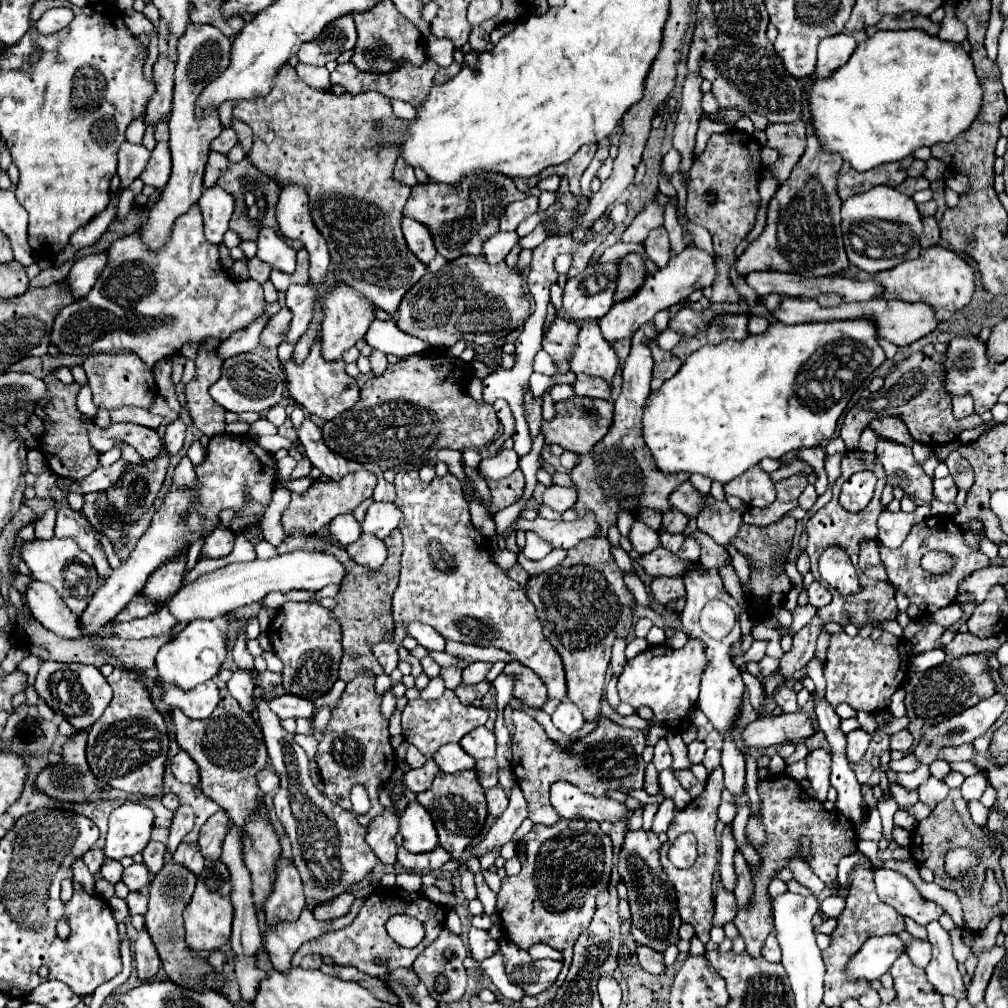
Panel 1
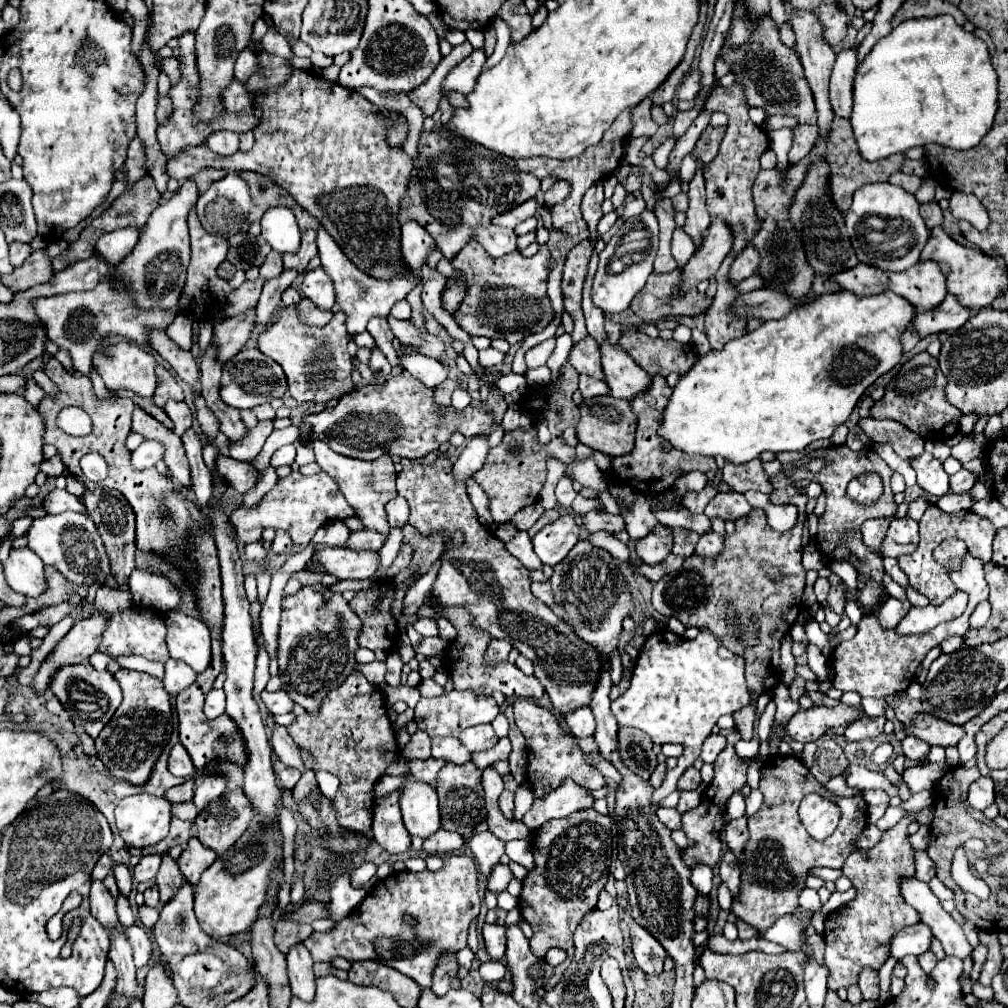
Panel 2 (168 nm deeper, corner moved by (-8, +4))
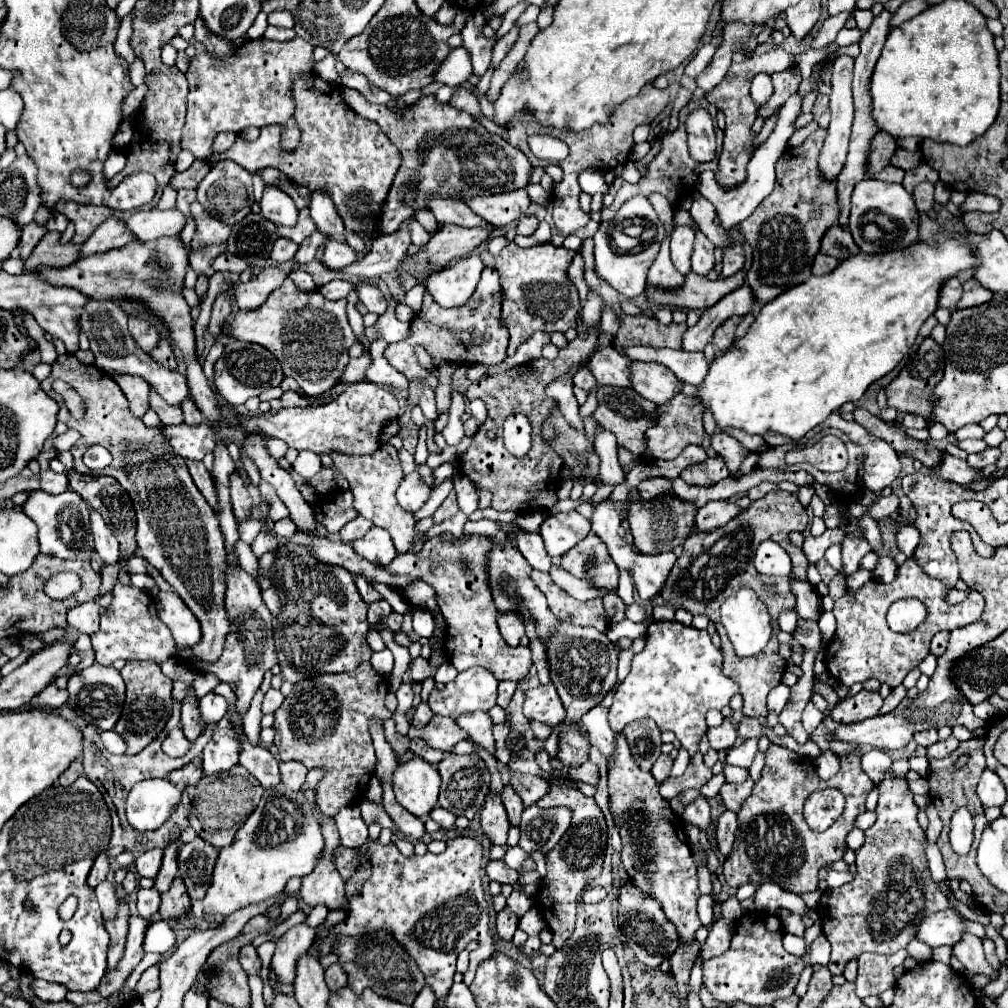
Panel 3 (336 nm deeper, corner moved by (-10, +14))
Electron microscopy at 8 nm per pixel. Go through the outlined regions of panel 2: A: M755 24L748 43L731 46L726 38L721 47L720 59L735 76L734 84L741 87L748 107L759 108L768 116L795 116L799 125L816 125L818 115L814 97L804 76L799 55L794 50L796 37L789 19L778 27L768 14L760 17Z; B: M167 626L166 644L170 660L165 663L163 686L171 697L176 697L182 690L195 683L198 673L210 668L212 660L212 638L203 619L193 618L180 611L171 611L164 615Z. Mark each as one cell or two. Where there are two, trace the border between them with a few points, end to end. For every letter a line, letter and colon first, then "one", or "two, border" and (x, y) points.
A: two, border (778, 27), (780, 39), (793, 48)
B: two, border (170, 659), (174, 658), (186, 663), (197, 673)

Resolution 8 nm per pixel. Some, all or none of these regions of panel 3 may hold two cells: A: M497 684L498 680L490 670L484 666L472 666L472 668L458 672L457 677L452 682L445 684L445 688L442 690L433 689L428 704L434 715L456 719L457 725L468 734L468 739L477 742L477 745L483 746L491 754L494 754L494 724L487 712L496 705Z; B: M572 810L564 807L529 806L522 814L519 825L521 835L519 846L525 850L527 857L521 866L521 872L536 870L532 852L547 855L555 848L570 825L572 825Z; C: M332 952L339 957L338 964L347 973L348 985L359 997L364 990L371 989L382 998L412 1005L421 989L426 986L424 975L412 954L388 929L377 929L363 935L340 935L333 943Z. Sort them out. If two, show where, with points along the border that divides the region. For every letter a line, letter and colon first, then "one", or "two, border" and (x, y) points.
A: two, border (486, 712), (478, 709), (461, 713), (455, 718)
B: one
C: one

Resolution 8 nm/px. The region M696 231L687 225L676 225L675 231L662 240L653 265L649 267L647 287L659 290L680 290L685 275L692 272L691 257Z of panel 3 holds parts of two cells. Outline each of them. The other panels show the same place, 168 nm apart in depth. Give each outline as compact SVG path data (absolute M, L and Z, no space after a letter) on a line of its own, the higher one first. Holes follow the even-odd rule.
M676 225L670 235L670 257L681 274L692 272L691 257L694 250L696 231L687 225Z
M670 235L661 242L661 248L653 265L649 267L647 287L659 290L680 290L685 284L685 275L673 265L670 257Z

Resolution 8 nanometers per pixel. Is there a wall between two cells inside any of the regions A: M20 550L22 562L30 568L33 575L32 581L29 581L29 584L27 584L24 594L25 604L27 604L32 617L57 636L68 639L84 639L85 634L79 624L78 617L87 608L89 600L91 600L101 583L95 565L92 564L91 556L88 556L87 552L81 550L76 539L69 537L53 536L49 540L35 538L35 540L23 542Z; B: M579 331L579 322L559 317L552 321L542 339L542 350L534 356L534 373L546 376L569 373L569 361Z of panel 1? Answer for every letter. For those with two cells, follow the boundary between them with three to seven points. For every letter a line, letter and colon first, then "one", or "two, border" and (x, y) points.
A: two, border (32, 579), (47, 582), (77, 617)
B: two, border (542, 348), (556, 365), (558, 373)

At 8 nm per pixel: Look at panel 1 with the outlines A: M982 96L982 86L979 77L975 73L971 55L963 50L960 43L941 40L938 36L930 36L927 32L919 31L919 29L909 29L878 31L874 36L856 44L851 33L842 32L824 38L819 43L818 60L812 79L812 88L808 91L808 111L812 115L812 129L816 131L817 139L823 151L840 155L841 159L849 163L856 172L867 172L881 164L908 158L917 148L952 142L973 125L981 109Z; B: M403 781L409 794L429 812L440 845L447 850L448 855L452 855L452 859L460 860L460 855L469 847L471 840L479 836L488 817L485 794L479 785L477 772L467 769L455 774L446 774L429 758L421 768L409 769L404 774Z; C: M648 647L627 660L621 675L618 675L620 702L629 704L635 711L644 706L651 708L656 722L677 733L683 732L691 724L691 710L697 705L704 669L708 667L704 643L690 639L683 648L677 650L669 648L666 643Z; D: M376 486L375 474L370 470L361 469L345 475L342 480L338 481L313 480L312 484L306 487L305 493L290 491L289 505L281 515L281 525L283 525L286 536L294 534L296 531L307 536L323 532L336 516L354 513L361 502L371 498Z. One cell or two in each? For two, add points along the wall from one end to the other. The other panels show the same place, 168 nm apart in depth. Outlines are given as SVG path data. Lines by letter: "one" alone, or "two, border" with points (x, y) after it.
A: two, border (858, 45), (854, 48), (848, 59), (826, 77), (814, 75)
B: two, border (439, 770), (430, 785), (414, 796)
C: one
D: one

